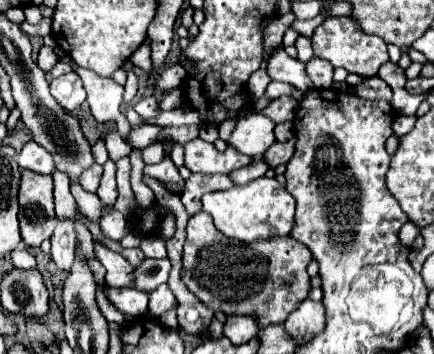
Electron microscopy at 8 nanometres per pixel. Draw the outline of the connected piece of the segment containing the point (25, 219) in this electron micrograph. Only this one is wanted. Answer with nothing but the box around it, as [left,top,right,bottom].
[20,171,56,247]

